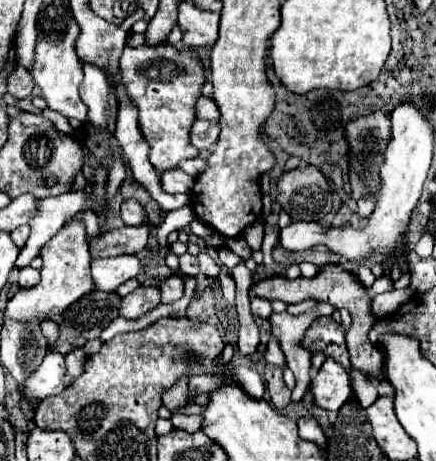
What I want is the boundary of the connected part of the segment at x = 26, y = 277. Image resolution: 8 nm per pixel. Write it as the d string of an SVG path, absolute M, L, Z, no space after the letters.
M32 266L22 268L18 276L20 276L20 278L18 278L20 288L32 288L32 286L36 286L36 284L40 282L40 272L38 272L38 270L34 270Z

